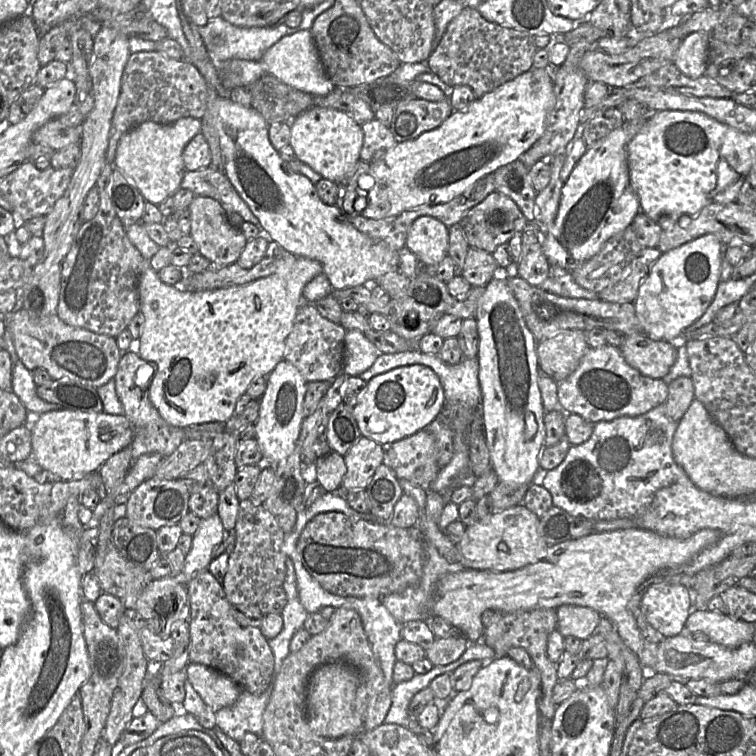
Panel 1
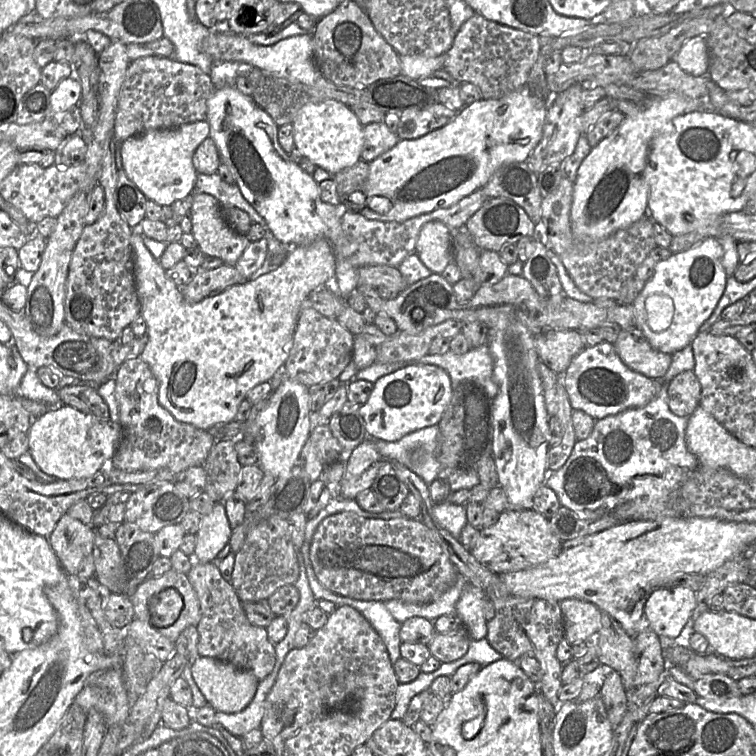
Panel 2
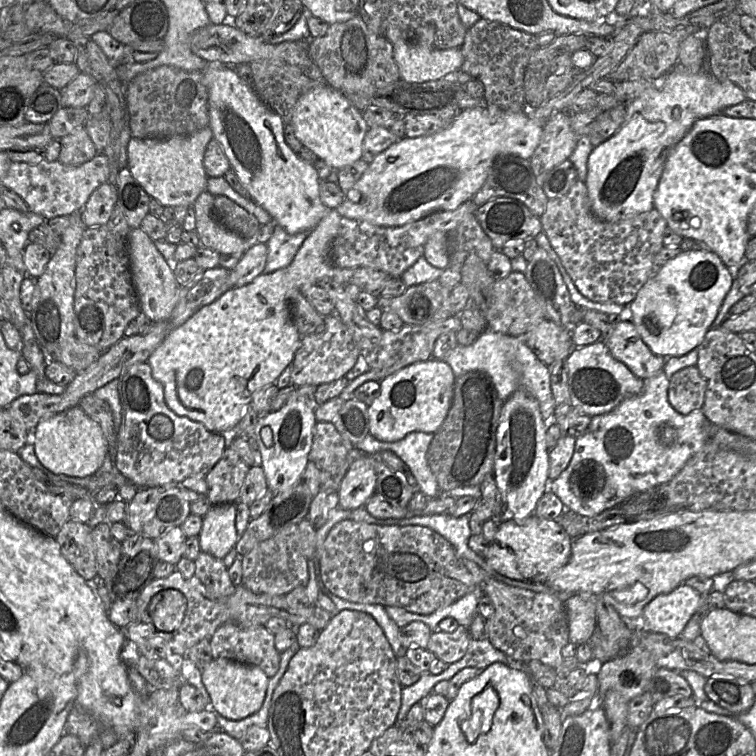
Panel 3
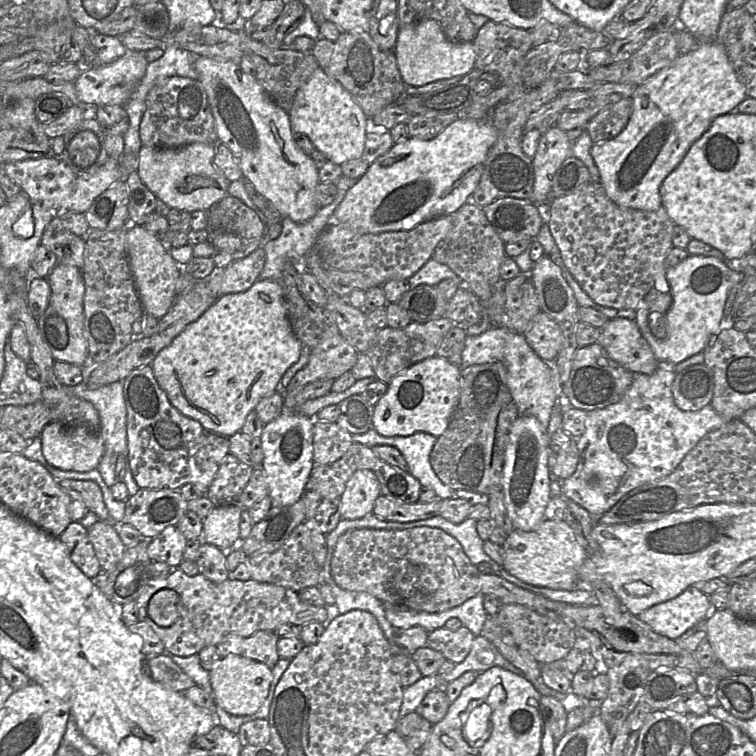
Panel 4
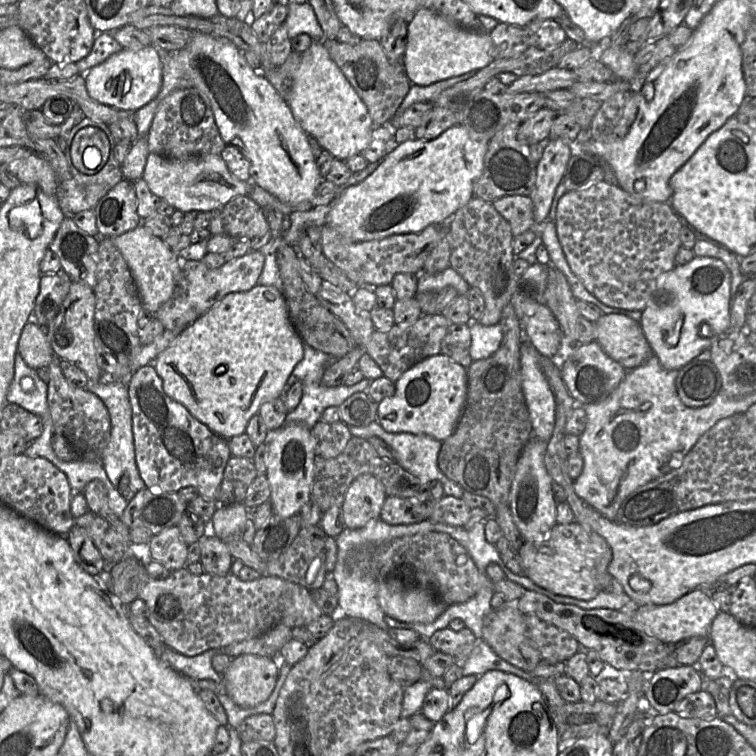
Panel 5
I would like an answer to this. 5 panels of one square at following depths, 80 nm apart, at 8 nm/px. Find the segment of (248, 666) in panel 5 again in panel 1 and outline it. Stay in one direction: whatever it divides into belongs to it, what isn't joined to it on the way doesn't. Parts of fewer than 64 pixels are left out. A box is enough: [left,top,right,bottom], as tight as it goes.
[187,663,242,711]

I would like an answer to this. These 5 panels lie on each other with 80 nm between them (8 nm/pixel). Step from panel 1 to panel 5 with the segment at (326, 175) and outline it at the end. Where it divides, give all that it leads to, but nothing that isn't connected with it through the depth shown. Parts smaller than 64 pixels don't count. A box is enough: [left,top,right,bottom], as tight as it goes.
[288,41,374,161]

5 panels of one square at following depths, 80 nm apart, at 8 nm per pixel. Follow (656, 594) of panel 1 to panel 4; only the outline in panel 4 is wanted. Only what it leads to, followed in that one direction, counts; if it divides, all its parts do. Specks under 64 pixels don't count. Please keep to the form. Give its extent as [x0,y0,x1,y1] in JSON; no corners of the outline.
[638,586,710,640]

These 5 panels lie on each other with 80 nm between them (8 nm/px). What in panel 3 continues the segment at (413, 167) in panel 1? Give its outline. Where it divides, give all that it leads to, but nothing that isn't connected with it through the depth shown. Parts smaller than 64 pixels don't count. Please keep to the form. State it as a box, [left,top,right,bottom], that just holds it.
[336,106,543,227]

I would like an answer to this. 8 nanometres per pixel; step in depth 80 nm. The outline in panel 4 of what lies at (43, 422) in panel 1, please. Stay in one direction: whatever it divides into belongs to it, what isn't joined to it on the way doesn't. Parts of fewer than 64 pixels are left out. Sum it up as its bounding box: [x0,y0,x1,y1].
[40,421,104,472]

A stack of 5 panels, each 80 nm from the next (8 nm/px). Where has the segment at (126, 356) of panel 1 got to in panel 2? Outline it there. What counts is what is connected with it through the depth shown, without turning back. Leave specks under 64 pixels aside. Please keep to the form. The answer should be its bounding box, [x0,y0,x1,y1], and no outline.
[110,357,216,474]

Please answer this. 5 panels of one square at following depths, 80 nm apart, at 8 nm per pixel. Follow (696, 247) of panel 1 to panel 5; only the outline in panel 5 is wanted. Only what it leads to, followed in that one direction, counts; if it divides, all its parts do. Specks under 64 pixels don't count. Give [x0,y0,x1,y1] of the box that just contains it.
[640,256,731,371]

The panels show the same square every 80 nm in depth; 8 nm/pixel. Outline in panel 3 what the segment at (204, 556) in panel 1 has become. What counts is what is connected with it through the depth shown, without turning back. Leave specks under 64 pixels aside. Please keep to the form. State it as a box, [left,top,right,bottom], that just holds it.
[198,504,239,559]

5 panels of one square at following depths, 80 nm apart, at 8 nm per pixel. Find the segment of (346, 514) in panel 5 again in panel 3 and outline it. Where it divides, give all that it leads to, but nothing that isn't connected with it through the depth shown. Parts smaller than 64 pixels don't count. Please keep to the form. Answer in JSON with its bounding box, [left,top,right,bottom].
[339,456,376,510]

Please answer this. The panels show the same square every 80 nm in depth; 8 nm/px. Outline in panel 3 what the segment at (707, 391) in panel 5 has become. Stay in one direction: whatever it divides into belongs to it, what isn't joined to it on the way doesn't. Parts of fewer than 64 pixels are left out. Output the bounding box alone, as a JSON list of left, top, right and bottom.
[668,366,707,415]

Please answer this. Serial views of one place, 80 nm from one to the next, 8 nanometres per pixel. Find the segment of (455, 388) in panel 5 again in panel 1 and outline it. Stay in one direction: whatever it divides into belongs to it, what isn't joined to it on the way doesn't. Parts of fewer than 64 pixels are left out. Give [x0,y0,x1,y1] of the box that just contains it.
[353,364,445,445]

